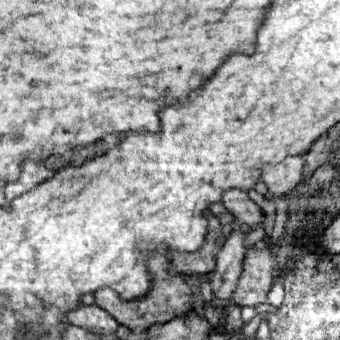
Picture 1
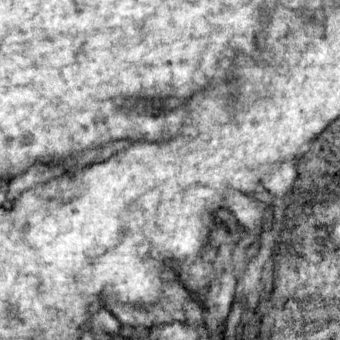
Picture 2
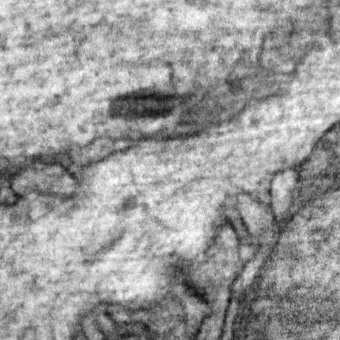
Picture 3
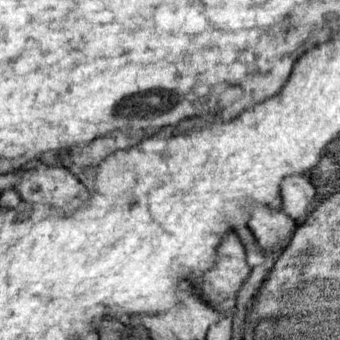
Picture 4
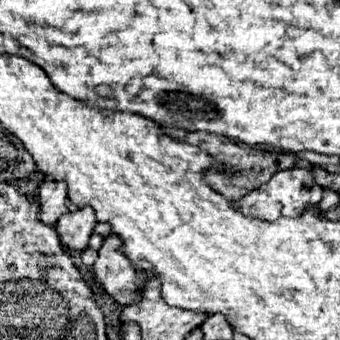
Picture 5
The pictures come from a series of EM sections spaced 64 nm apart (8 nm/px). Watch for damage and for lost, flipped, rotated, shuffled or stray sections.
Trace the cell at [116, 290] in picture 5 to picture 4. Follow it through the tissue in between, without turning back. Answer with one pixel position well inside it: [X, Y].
[231, 272]

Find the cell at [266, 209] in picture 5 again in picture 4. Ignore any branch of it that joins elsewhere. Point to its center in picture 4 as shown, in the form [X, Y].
[55, 185]

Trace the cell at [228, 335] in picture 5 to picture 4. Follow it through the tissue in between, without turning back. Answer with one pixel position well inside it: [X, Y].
[111, 331]

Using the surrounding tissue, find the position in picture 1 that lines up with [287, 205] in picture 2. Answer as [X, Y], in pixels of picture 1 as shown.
[289, 210]

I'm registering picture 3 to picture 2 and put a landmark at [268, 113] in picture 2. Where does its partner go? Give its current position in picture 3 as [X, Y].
[270, 111]

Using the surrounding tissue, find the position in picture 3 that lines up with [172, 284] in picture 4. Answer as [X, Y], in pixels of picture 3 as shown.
[169, 279]

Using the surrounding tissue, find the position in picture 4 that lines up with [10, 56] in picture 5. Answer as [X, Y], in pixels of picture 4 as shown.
[326, 46]

